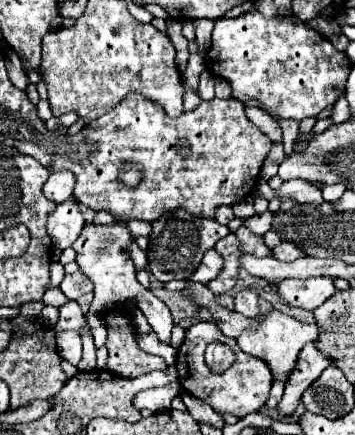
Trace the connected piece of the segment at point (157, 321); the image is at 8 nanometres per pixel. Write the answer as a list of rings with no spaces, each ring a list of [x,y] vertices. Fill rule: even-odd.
[[[86,223],[80,237],[74,241],[72,249],[76,251],[76,263],[82,273],[88,275],[88,279],[94,283],[94,301],[90,309],[94,311],[104,311],[104,309],[114,309],[122,305],[126,299],[134,299],[140,311],[146,315],[148,323],[160,337],[160,341],[168,343],[170,333],[172,333],[172,315],[170,309],[152,295],[152,291],[144,289],[138,279],[136,279],[136,269],[130,259],[128,247],[132,245],[132,235],[124,223],[110,223],[110,225],[96,225],[96,223]]]

